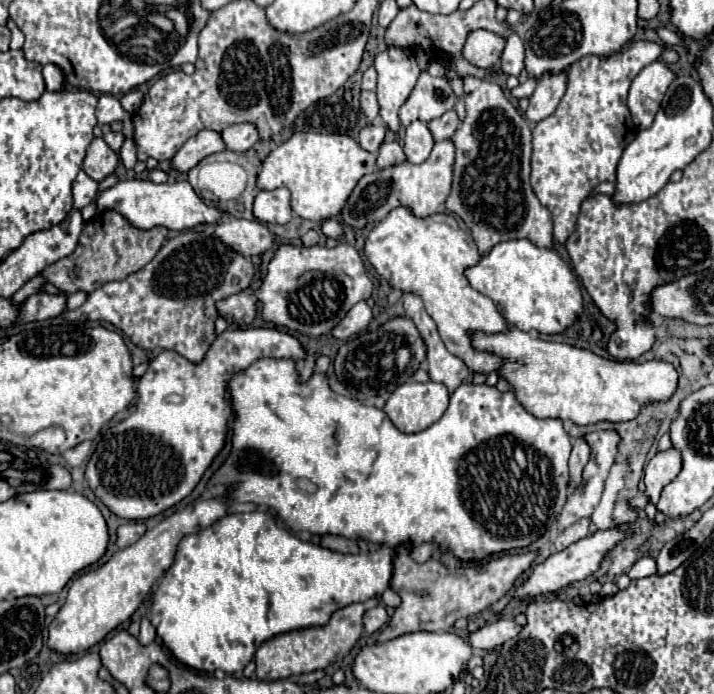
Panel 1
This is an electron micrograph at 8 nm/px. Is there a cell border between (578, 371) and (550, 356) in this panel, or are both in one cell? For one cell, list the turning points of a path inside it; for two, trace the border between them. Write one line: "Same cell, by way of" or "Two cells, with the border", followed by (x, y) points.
Same cell, by way of (564, 367)

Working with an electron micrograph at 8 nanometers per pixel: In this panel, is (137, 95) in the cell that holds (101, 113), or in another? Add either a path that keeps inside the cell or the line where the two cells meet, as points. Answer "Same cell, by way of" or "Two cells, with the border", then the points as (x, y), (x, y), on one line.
Two cells, with the border (119, 98), (123, 109), (131, 113), (131, 115)

